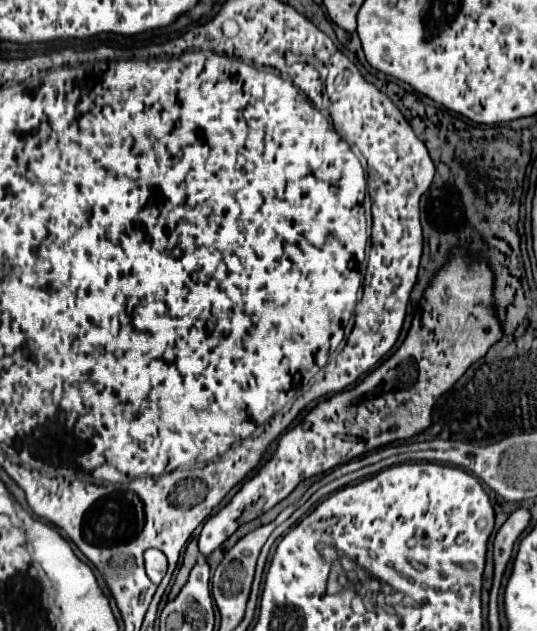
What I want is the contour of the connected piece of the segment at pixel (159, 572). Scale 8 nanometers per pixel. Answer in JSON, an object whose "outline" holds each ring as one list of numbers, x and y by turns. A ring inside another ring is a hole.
{"outline":[[148,549,144,553,144,567,146,567,146,575,150,577,150,581,154,585,160,585,162,577,166,575,166,569,168,569,164,553,158,549]]}

